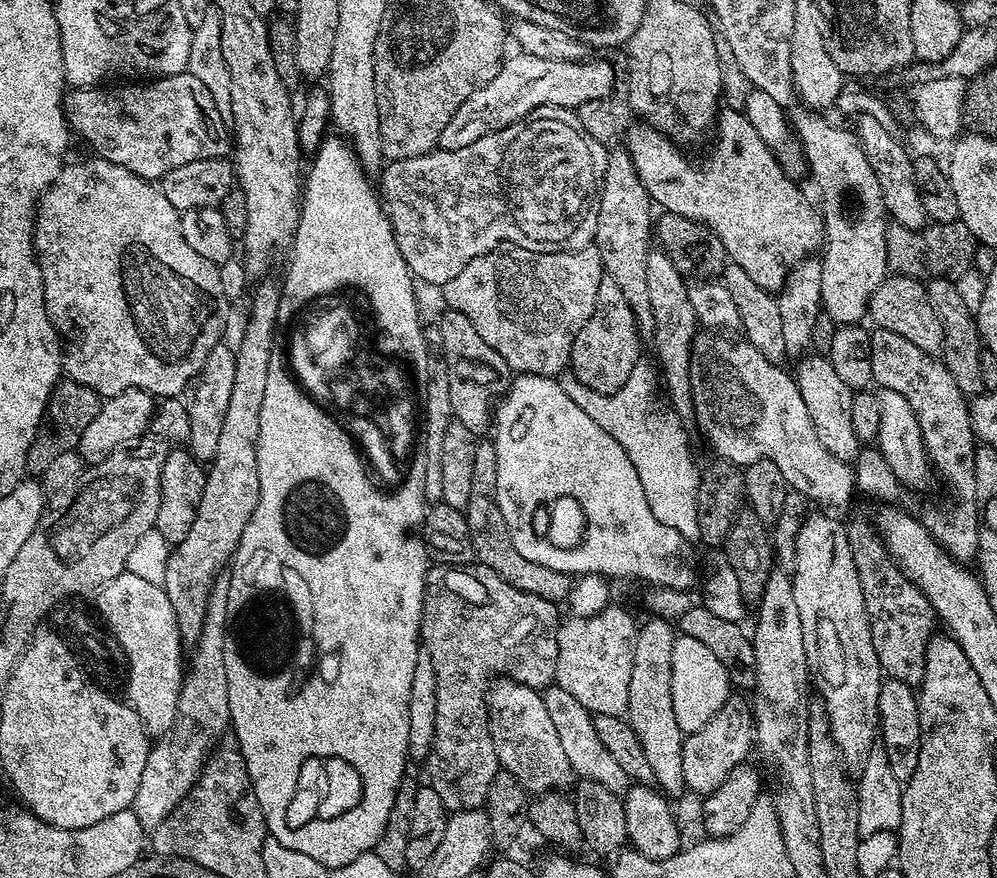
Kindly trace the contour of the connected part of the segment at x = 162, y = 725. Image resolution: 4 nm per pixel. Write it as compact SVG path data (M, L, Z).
M127 571L106 582L105 586L96 593L95 600L97 613L108 626L111 635L122 646L128 659L127 703L131 704L138 714L149 737L159 738L174 726L180 687L184 685L186 675L186 642L180 637L174 606L170 606L170 598L166 598L163 587L146 582L145 579L138 578L137 575Z

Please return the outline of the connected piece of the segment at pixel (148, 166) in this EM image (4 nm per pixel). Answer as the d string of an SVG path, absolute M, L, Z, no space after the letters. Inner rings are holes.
M188 71L162 76L151 82L117 84L120 84L117 88L93 86L74 88L64 93L64 117L68 119L69 129L75 135L77 132L96 151L93 153L99 159L126 166L126 170L138 174L143 180L156 182L170 170L186 166L186 162L218 160L233 151L234 140L229 125L222 122L222 114L218 114L218 106L214 106L210 90L206 90L206 86L202 86L202 82L198 82L198 78L194 78Z

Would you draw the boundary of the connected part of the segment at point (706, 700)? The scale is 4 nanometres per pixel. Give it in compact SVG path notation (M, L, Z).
M677 635L673 646L673 712L684 734L697 732L716 711L728 701L730 681L728 672L714 658L710 646L702 646L695 638Z

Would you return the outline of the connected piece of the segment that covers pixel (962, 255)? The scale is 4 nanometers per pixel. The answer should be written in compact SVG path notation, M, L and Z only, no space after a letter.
M959 220L949 224L929 223L919 230L892 226L888 230L888 270L897 276L913 276L925 282L955 282L973 267L977 247L976 239Z

